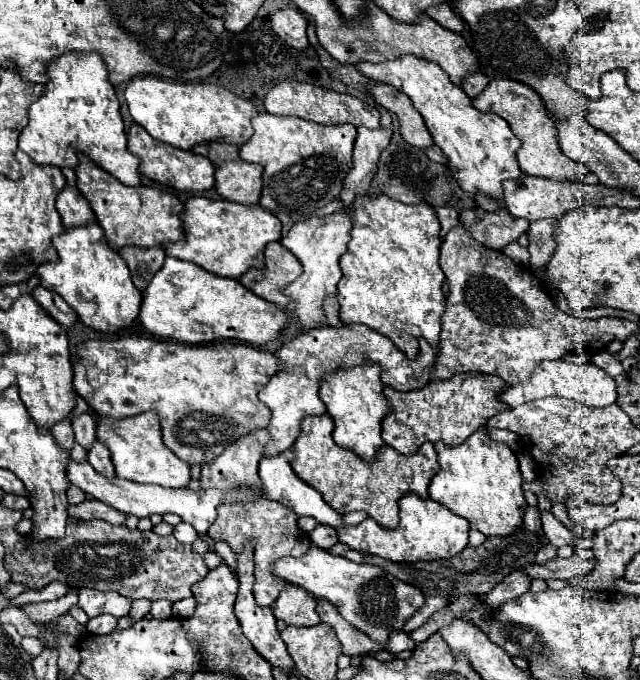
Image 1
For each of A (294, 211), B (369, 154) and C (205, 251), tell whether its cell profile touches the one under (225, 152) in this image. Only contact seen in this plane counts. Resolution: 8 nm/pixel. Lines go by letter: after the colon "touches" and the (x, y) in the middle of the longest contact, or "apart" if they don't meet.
A: touches (261, 173)
B: apart
C: touches (239, 202)

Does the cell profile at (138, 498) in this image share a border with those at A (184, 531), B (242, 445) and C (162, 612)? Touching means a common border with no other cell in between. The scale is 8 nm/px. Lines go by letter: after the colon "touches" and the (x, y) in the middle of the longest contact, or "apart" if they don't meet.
A: touches (191, 526)
B: touches (218, 489)
C: apart

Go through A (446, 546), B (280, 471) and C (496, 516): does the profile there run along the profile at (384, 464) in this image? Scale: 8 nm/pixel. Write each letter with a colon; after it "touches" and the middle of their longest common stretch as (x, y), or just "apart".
A: touches (398, 511)
B: touches (311, 486)
C: touches (437, 473)

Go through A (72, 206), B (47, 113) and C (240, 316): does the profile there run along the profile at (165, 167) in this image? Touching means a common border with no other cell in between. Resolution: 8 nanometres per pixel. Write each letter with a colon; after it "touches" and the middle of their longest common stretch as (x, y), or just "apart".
A: apart
B: touches (133, 154)
C: apart

